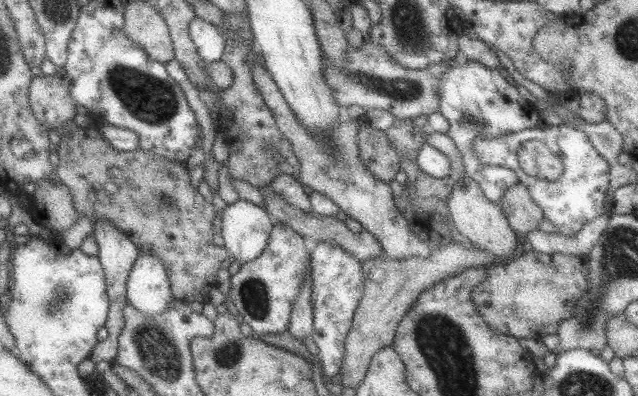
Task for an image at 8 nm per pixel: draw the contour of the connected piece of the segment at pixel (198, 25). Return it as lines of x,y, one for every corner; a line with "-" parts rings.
195,17
189,22
188,33
197,54
205,63
221,59
221,54
225,49
225,39
220,26
211,25
207,21

